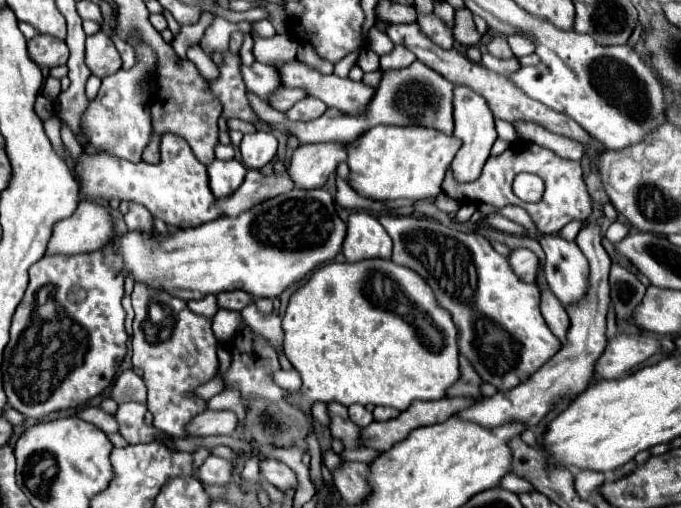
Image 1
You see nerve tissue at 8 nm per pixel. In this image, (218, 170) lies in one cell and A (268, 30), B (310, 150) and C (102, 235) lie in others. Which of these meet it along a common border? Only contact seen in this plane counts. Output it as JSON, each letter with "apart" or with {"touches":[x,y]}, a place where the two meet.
{"A":"apart","B":"apart","C":"apart"}

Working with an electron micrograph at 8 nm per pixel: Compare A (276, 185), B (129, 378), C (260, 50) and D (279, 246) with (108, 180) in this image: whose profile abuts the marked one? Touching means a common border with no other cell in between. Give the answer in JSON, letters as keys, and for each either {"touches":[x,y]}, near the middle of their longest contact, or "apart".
{"A":{"touches":[218,207]},"B":"apart","C":"apart","D":{"touches":[197,225]}}

